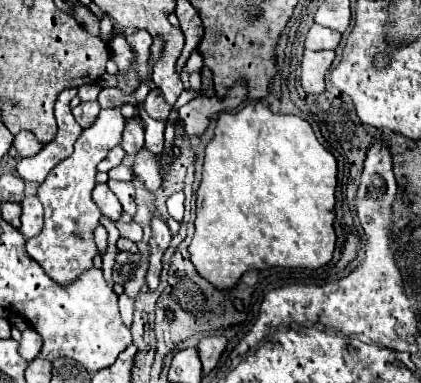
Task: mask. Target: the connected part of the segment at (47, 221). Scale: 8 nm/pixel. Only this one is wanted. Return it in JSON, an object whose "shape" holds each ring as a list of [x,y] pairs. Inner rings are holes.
{"shape":[[[120,107],[102,109],[94,125],[82,131],[74,145],[74,153],[56,165],[54,171],[44,179],[38,187],[38,197],[44,205],[44,229],[38,237],[30,237],[26,241],[28,255],[60,285],[74,281],[82,269],[92,265],[92,257],[96,255],[94,243],[94,227],[98,225],[102,213],[92,201],[92,189],[96,185],[96,165],[106,159],[112,147],[120,145],[124,131],[124,115]]]}

